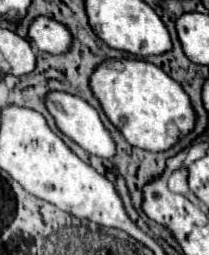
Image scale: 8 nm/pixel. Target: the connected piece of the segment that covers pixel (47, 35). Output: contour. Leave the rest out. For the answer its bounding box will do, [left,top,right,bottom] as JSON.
[29,17,73,55]

